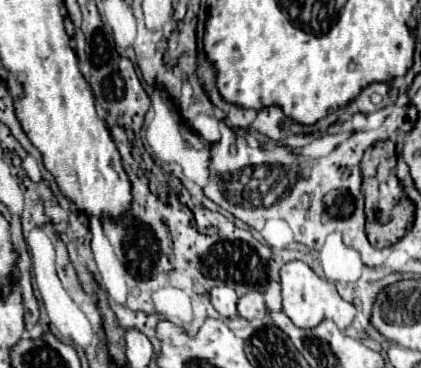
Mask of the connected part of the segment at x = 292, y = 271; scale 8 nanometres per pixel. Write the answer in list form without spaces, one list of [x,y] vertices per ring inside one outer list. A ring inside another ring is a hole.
[[[289,261],[281,267],[281,289],[283,289],[283,311],[297,327],[311,329],[319,325],[323,319],[331,319],[343,331],[351,325],[355,317],[355,307],[341,299],[335,285],[317,277],[315,271],[303,261]]]

